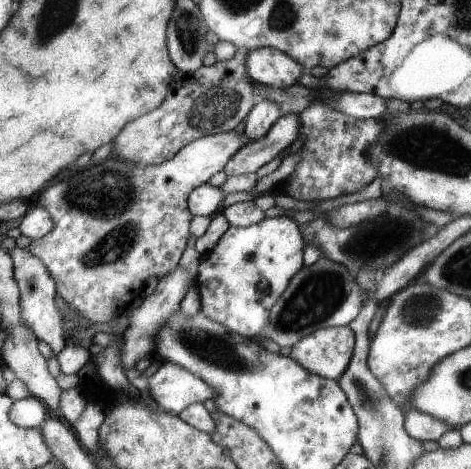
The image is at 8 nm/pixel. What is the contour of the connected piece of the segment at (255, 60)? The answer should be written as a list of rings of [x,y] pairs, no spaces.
[[[257,47],[249,50],[245,65],[253,82],[277,89],[287,89],[298,83],[306,72],[294,57],[289,56],[289,53],[272,47]]]

